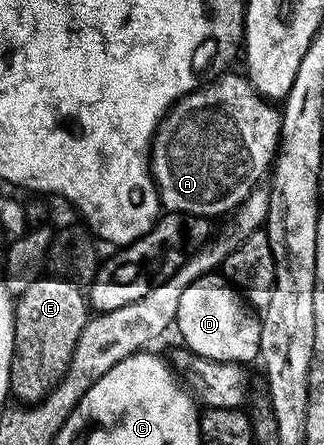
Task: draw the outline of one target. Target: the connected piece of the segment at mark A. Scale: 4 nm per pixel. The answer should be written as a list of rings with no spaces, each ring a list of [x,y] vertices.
[[[227,71],[213,79],[207,80],[199,89],[194,89],[176,102],[154,133],[154,139],[150,142],[150,173],[154,177],[154,186],[158,189],[158,200],[163,210],[172,213],[195,213],[197,217],[217,219],[221,213],[229,214],[235,210],[248,194],[259,184],[261,177],[271,172],[276,161],[276,154],[280,149],[280,134],[282,132],[282,114],[267,98],[261,97],[254,89],[250,78],[241,72]]]

